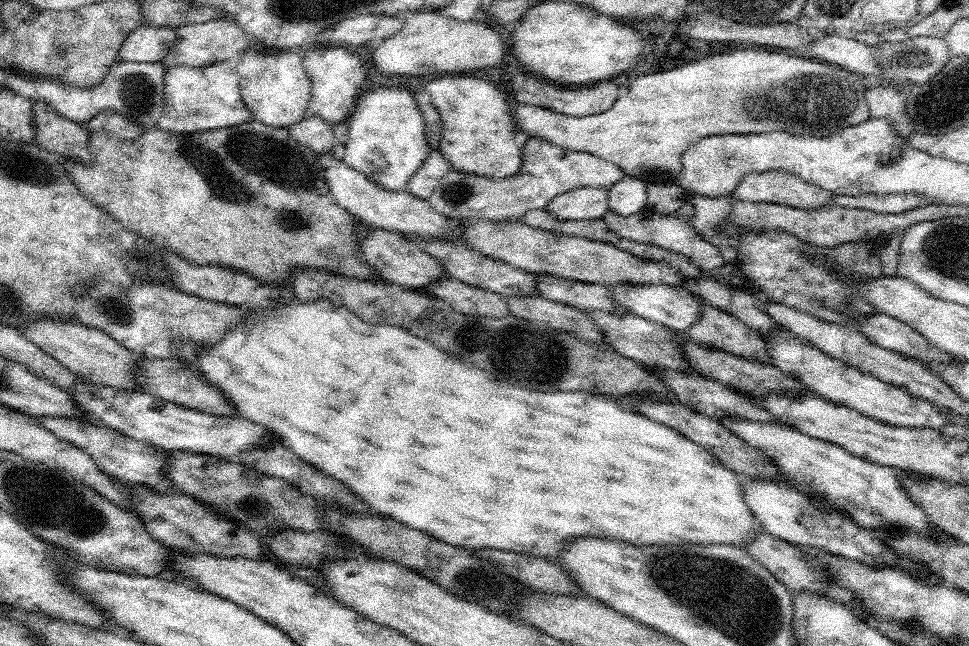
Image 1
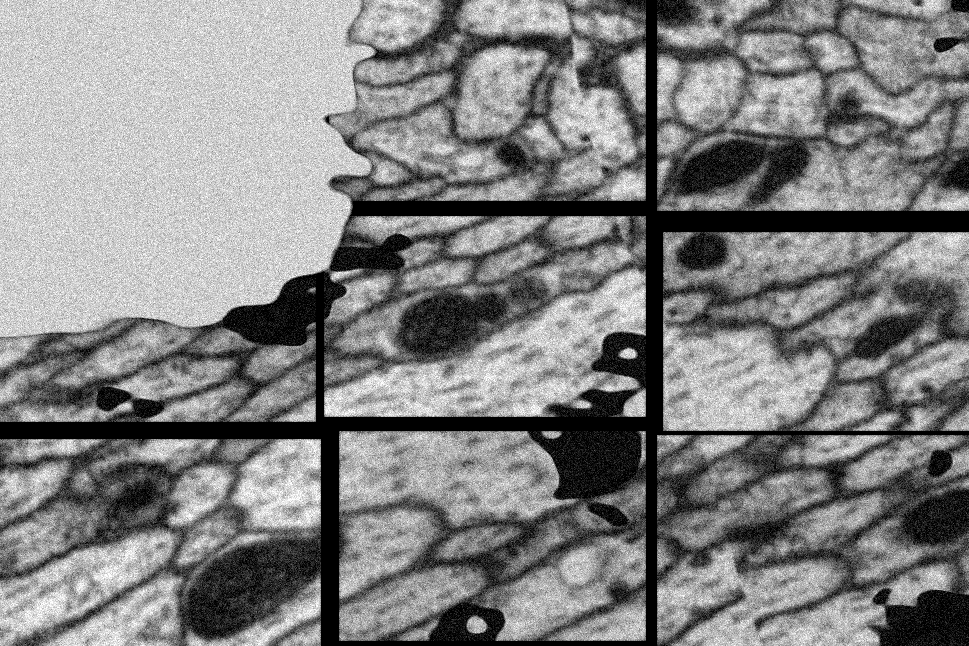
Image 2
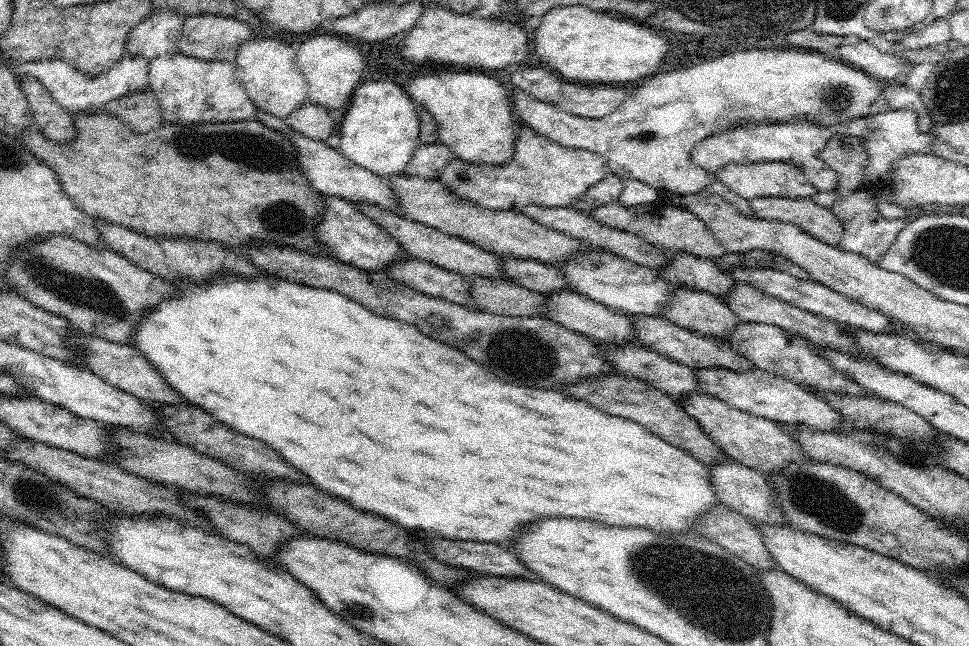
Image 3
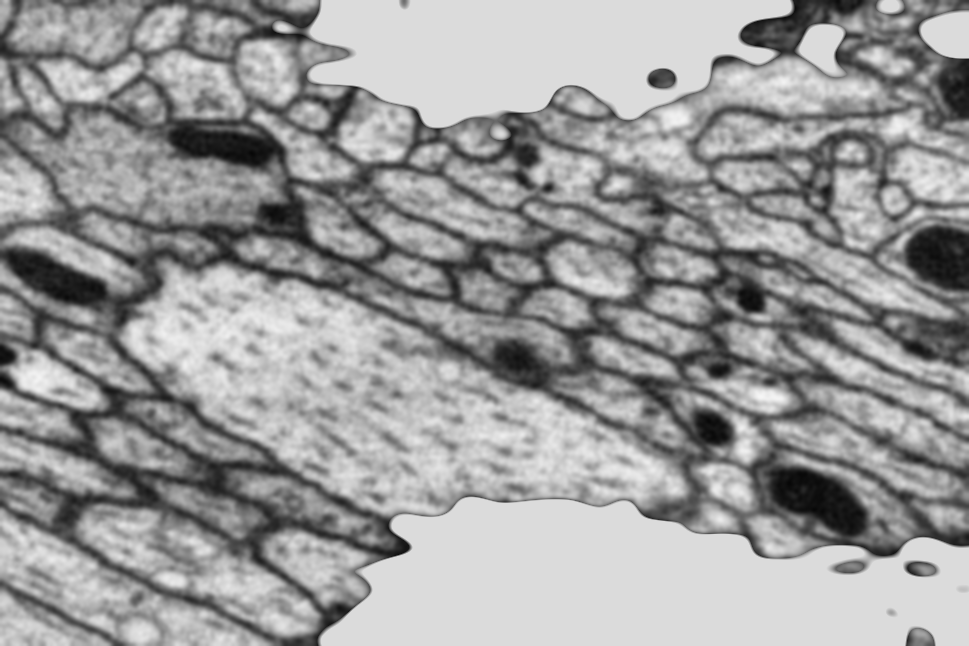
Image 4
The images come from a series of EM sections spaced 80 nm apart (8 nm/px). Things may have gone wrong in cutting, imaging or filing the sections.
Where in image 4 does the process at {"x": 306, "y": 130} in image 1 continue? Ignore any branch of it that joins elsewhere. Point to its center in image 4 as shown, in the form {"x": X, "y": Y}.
{"x": 312, "y": 115}

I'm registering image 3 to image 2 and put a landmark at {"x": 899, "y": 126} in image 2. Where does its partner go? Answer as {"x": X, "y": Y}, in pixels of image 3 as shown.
{"x": 84, "y": 115}

